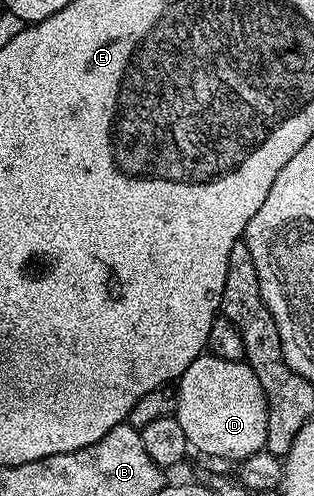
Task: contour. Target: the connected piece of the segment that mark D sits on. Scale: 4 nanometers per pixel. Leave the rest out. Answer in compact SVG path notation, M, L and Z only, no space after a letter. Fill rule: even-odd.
M206 352L197 357L178 379L175 391L174 417L183 429L187 445L212 458L243 462L261 453L267 442L267 398L260 380L252 368L243 361L221 360Z

